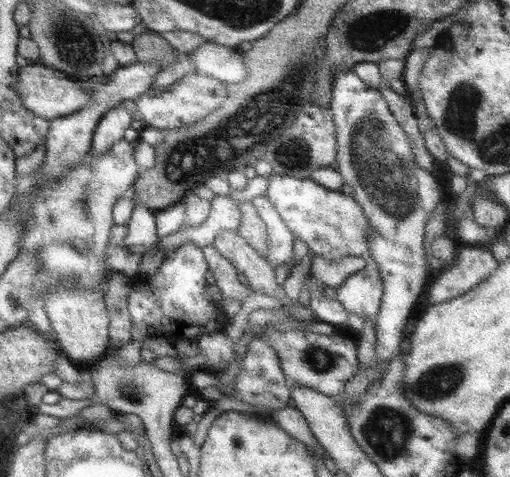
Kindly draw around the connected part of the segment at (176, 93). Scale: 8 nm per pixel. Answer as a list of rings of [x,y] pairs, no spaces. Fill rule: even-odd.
[[[194,71],[185,75],[181,80],[175,81],[165,91],[155,91],[152,88],[143,93],[134,103],[148,126],[156,127],[160,131],[175,130],[183,125],[201,121],[221,106],[227,98],[227,91],[225,91],[227,86],[219,79],[213,79],[209,75],[201,75]]]

